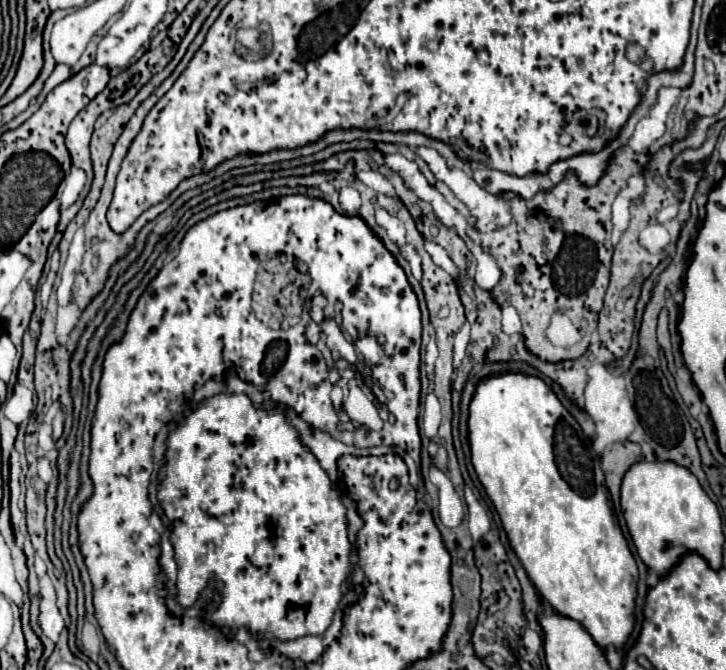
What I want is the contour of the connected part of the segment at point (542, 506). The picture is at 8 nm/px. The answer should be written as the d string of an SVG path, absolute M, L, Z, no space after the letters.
M526 374L486 378L478 384L470 402L468 440L472 464L502 520L512 550L540 598L554 612L580 622L602 650L608 646L622 650L634 630L638 568L628 542L622 536L616 514L608 504L608 492L602 476L598 476L598 472L594 472L594 476L578 476L576 488L572 488L558 472L554 462L554 430L564 418L572 416L540 378Z

